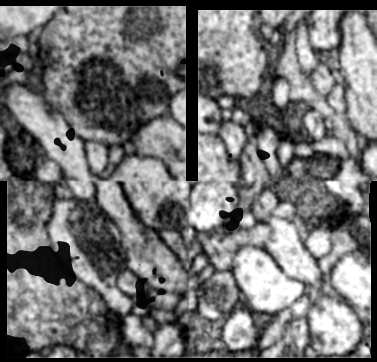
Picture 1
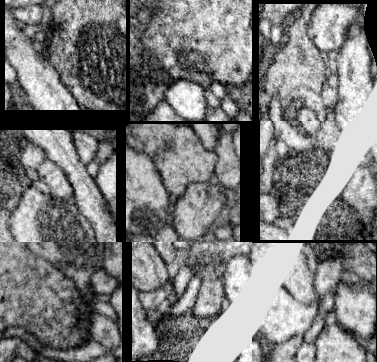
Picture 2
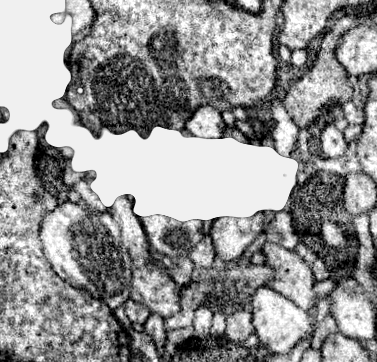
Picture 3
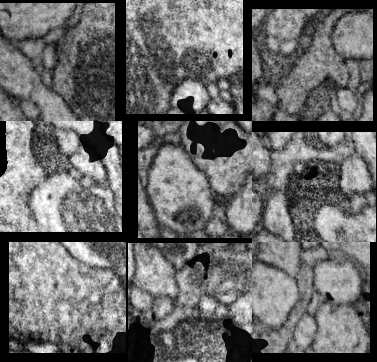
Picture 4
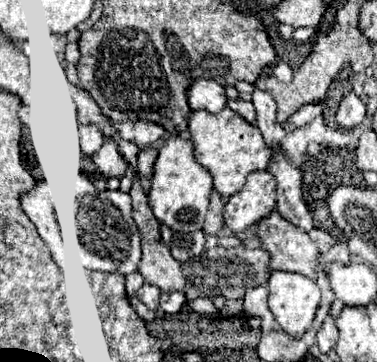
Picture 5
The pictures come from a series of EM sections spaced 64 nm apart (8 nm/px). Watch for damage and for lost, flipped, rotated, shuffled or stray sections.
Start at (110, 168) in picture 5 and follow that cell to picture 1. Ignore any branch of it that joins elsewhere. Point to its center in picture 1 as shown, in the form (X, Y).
(78, 181)

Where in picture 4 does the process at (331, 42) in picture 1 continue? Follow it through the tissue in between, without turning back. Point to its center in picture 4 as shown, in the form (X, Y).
(362, 35)

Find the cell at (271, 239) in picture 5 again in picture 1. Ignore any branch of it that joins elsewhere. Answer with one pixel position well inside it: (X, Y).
(290, 252)

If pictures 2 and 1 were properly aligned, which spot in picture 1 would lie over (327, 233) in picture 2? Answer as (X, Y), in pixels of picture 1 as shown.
(308, 209)

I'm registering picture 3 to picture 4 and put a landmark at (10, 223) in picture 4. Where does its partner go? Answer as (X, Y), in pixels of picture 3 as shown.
(13, 245)

